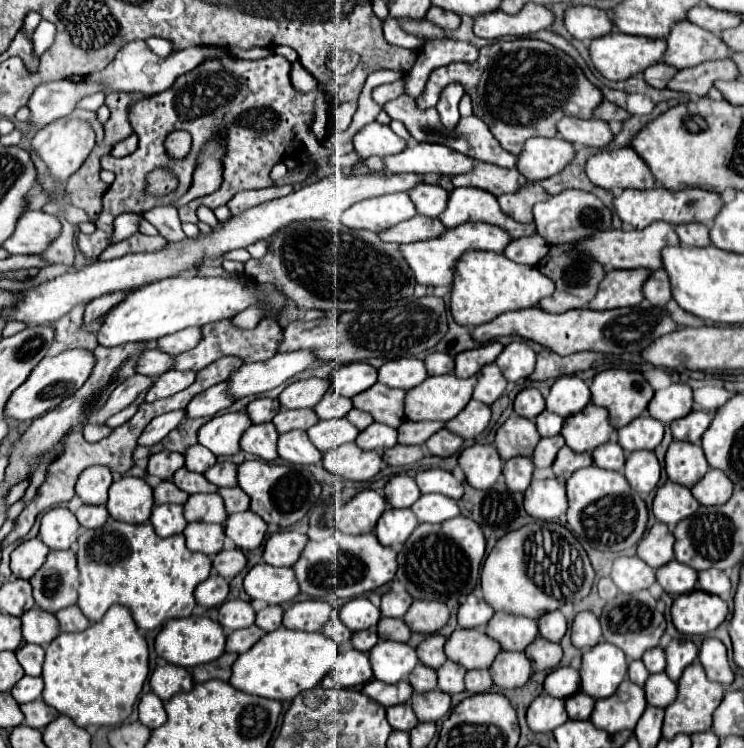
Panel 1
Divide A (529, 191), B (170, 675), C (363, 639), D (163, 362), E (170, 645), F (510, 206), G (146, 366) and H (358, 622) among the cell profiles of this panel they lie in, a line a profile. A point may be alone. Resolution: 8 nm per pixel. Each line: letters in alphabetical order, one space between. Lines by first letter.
A F
B
C
D G
E
H

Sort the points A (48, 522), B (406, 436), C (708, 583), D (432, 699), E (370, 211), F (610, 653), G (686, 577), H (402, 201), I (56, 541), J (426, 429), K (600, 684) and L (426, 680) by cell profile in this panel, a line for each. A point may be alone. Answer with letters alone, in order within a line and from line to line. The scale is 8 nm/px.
A I
B J
C
D
E H
F K
G
L

